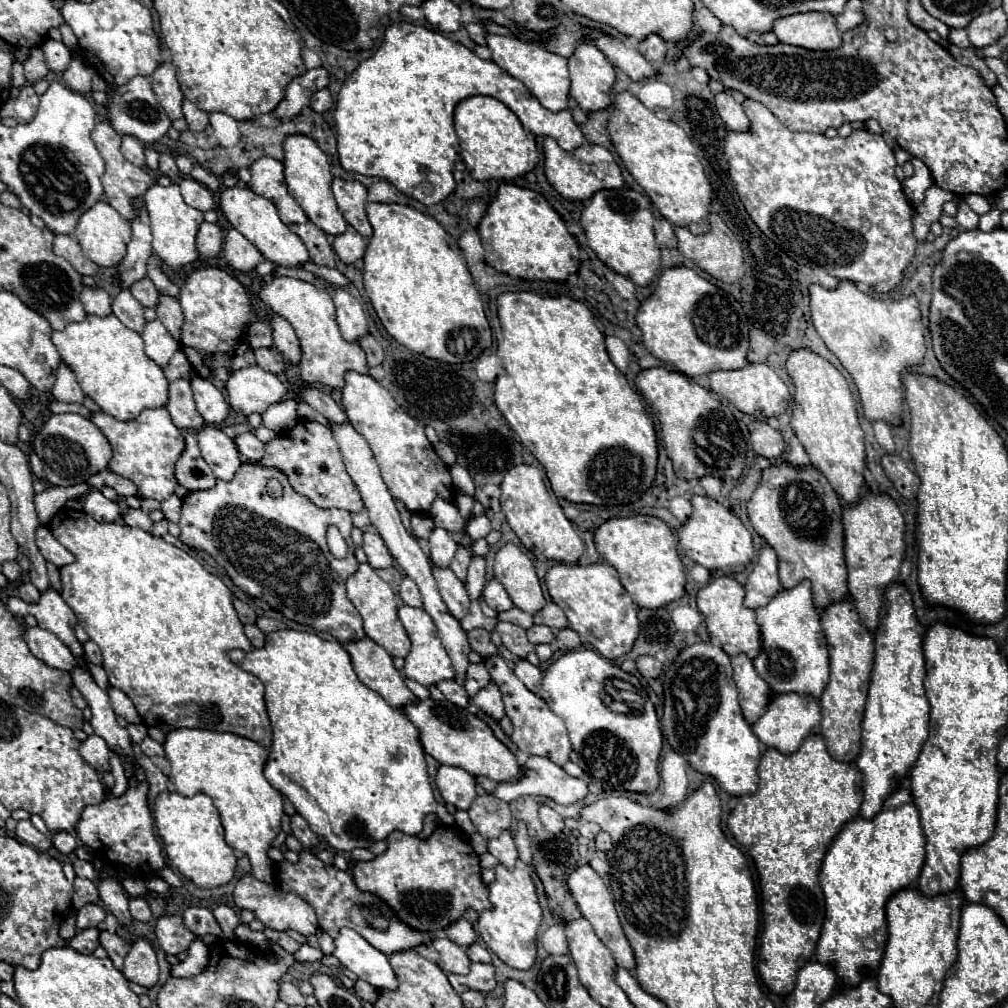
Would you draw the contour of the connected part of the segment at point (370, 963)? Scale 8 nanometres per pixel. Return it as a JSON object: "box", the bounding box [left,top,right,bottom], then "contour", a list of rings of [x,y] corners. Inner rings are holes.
{"box":[333,930,397,990],"contour":[[[339,930],[333,956],[341,962],[341,966],[345,966],[353,974],[357,974],[357,978],[369,982],[371,986],[379,990],[395,990],[397,978],[389,966],[389,958],[383,952],[375,950],[355,930]]]}

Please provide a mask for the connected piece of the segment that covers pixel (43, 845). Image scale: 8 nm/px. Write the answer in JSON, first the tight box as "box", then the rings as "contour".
{"box":[15,820,51,850],"contour":[[[19,820],[15,832],[17,832],[17,838],[19,838],[19,840],[23,840],[23,842],[39,848],[39,850],[51,848],[51,838],[47,838],[45,834],[41,834],[41,832],[31,824],[31,820]]]}

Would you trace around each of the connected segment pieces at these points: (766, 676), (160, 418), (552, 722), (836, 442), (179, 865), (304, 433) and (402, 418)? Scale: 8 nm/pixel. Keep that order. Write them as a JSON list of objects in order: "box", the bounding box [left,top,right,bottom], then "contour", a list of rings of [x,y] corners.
[{"box":[753,582,829,698],"contour":[[[801,582],[793,590],[781,590],[767,606],[757,610],[763,648],[753,660],[757,674],[767,682],[773,694],[807,694],[821,698],[829,682],[827,640],[819,624],[819,612],[811,600],[811,582]]]},{"box":[91,408,185,500],"contour":[[[167,408],[143,410],[131,422],[119,422],[103,412],[93,414],[91,420],[113,446],[113,458],[111,458],[107,470],[111,470],[123,478],[129,478],[137,486],[139,498],[165,500],[175,492],[175,488],[179,484],[175,478],[175,462],[181,456],[181,452],[185,450],[185,440],[183,440],[181,430],[171,422]]]},{"box":[483,656,571,766],"contour":[[[491,656],[483,660],[487,672],[491,674],[491,678],[499,684],[501,694],[503,694],[503,702],[505,702],[505,712],[513,722],[513,734],[511,740],[517,744],[519,750],[527,752],[527,754],[537,754],[537,756],[547,756],[551,758],[555,764],[563,766],[569,760],[571,754],[571,742],[567,736],[567,728],[565,722],[551,712],[551,708],[547,706],[547,702],[539,696],[535,696],[533,692],[529,692],[523,682],[513,674],[513,670],[505,664],[505,660],[501,656]]]},{"box":[787,350,865,506],"contour":[[[811,350],[791,352],[787,358],[787,372],[795,384],[795,406],[791,416],[795,436],[809,454],[811,466],[827,478],[847,506],[857,504],[865,486],[865,442],[855,400],[843,374]]]},{"box":[155,792,235,888],"contour":[[[161,792],[155,800],[155,828],[163,840],[169,862],[195,886],[217,888],[227,884],[235,874],[235,854],[223,838],[223,826],[219,812],[211,798],[205,794],[195,794],[191,798],[177,792]]]},{"box":[259,420,363,512],"contour":[[[299,420],[295,428],[269,440],[265,444],[265,456],[263,460],[259,460],[259,464],[283,470],[295,492],[311,498],[311,502],[315,502],[319,508],[343,508],[349,512],[363,510],[363,500],[355,482],[345,470],[341,450],[333,438],[333,432],[319,422]]]},{"box":[341,370,455,512],"contour":[[[347,370],[345,386],[341,390],[341,406],[347,412],[351,426],[367,440],[393,498],[401,500],[411,512],[429,512],[431,502],[437,496],[443,496],[445,500],[455,498],[449,468],[425,438],[423,426],[405,414],[377,380],[373,380],[369,374]]]}]

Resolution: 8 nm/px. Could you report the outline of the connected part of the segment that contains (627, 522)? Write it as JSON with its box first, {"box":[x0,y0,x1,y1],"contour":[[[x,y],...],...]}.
{"box":[595,516,685,608],"contour":[[[655,516],[611,518],[595,530],[595,546],[601,558],[619,574],[623,588],[639,608],[659,608],[685,594],[685,570],[675,548],[675,534]]]}

